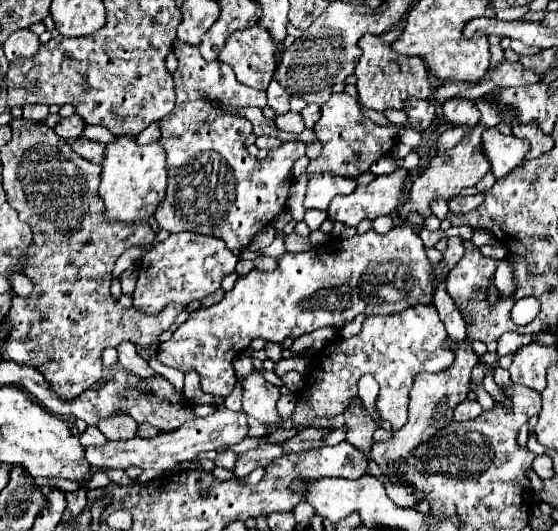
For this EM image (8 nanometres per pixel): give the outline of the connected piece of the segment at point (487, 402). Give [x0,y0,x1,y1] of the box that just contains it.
[471,384,493,410]

